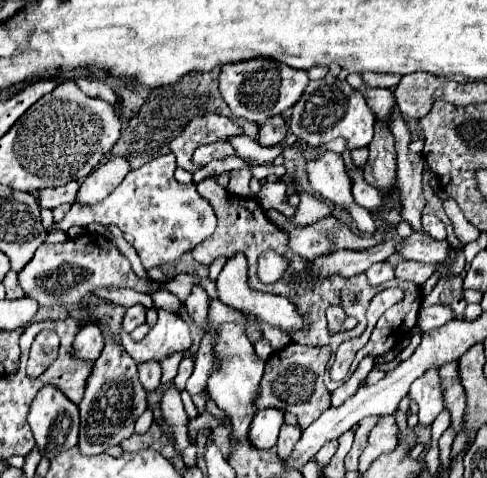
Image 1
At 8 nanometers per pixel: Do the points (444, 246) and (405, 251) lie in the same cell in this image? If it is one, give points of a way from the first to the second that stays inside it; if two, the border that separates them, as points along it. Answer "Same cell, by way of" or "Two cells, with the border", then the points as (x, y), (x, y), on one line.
Same cell, by way of (425, 249)

